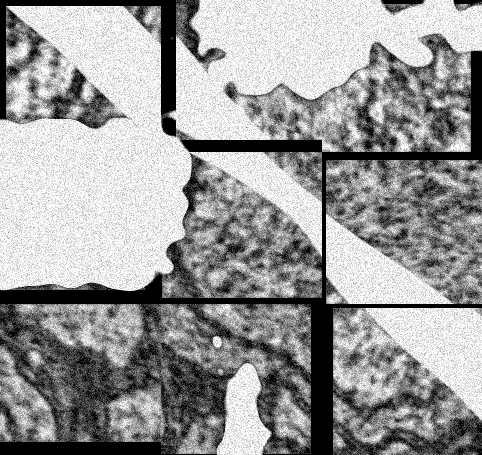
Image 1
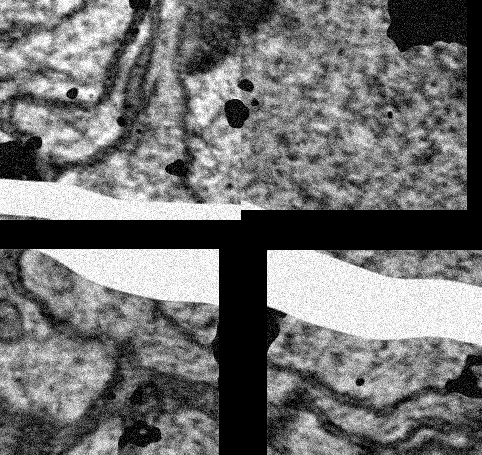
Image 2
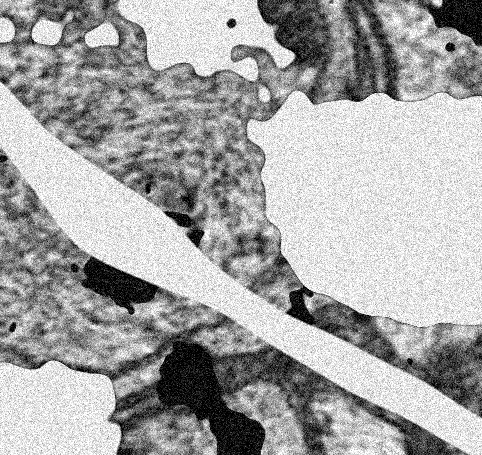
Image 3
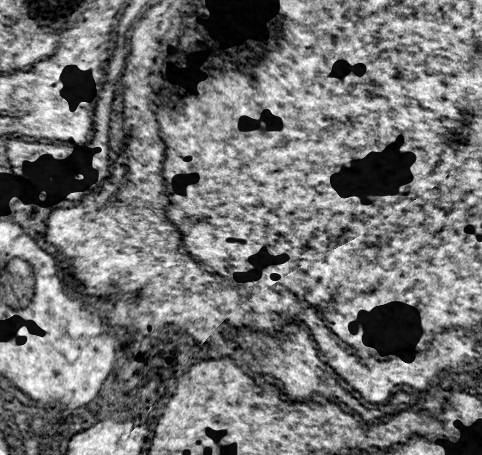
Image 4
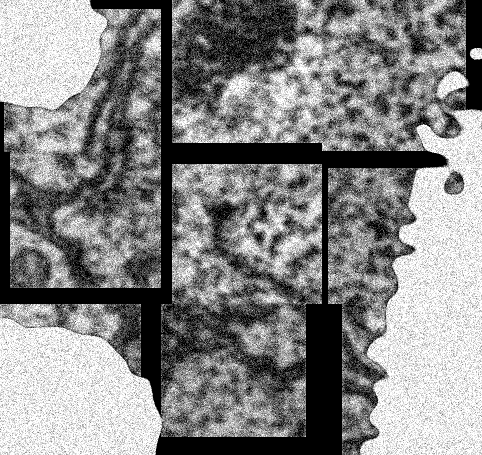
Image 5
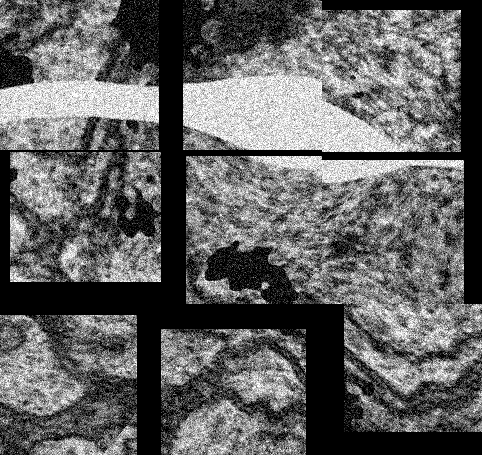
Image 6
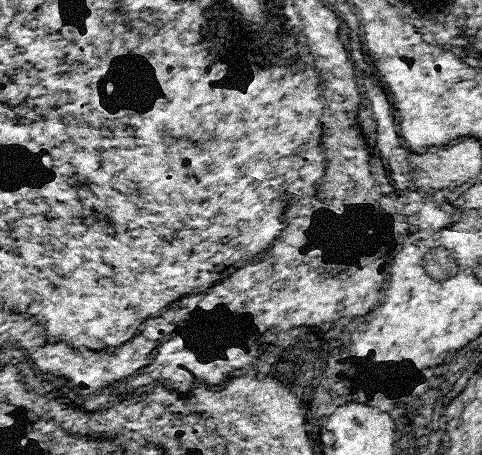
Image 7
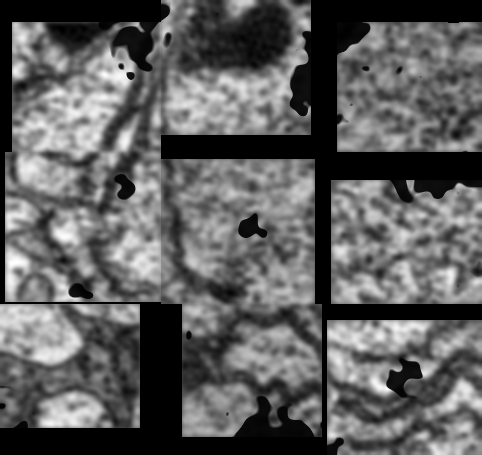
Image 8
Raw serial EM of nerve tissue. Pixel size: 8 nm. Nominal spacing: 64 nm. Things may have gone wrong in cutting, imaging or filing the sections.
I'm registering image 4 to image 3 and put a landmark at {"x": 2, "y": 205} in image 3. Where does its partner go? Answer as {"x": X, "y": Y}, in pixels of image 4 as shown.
{"x": 467, "y": 167}

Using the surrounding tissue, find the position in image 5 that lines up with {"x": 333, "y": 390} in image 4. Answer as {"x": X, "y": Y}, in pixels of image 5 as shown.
{"x": 362, "y": 383}

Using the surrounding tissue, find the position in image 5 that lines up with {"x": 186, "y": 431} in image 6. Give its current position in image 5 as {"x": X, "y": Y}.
{"x": 178, "y": 374}

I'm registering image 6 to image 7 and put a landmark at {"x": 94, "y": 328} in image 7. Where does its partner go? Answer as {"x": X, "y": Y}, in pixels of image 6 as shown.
{"x": 402, "y": 333}

